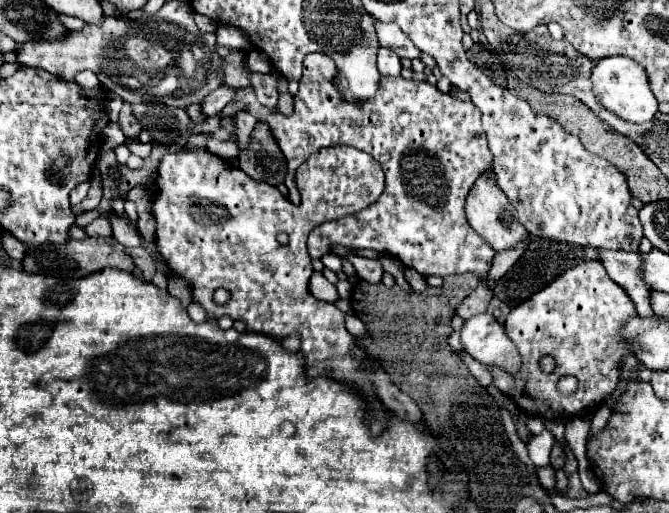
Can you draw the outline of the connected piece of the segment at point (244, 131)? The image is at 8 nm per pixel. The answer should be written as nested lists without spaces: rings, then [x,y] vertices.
[[[238,111],[235,115],[237,126],[238,145],[241,148],[248,148],[251,133],[258,120],[247,111]]]

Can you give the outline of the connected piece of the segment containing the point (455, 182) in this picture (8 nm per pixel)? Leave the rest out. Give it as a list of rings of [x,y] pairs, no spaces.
[[[314,52],[304,58],[304,72],[300,78],[300,88],[294,96],[294,112],[290,116],[284,114],[270,114],[266,118],[274,140],[278,142],[284,158],[286,158],[286,178],[284,184],[288,188],[288,200],[298,204],[300,194],[294,182],[296,168],[320,148],[326,146],[352,146],[356,150],[368,152],[376,162],[380,162],[384,170],[384,192],[382,196],[364,210],[344,216],[338,220],[328,220],[316,226],[308,236],[308,254],[310,258],[322,258],[330,254],[332,244],[342,244],[348,250],[352,248],[368,248],[376,252],[388,252],[396,256],[404,266],[414,268],[422,276],[440,276],[446,278],[450,274],[466,274],[474,272],[478,278],[486,278],[494,250],[492,246],[478,236],[466,216],[464,216],[464,202],[466,196],[476,182],[476,178],[492,166],[492,154],[486,144],[486,134],[482,130],[480,112],[472,102],[462,102],[452,98],[450,94],[440,92],[436,86],[420,80],[404,80],[382,76],[380,88],[374,98],[366,98],[362,102],[348,102],[342,98],[342,92],[336,90],[336,66],[334,60],[326,54]]]

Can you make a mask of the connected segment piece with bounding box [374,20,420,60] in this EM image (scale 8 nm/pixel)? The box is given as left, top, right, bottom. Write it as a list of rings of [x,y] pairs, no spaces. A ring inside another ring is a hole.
[[[374,20],[374,30],[378,34],[378,42],[380,46],[384,48],[390,48],[394,50],[400,58],[418,58],[420,56],[420,50],[412,44],[412,40],[400,30],[400,26],[396,22],[380,22],[380,20]]]

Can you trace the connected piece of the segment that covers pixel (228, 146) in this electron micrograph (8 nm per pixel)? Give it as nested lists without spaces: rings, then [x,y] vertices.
[[[208,136],[206,148],[208,148],[212,154],[216,154],[216,156],[228,160],[228,162],[236,162],[236,160],[238,160],[238,148],[236,148],[236,142],[234,142],[234,140],[220,142],[220,140]]]

